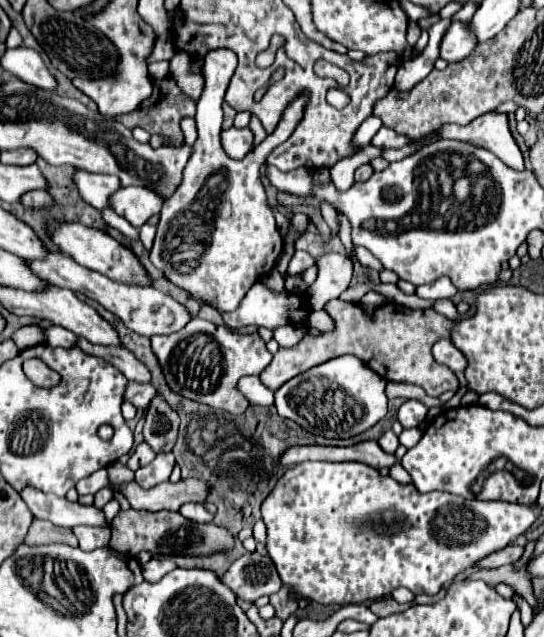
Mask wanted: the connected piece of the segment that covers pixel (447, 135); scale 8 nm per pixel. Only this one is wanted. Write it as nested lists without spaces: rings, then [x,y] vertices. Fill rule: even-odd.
[[[489,111],[477,119],[473,119],[467,125],[441,125],[435,133],[431,133],[437,139],[455,139],[463,143],[471,143],[481,149],[489,149],[495,153],[505,165],[509,165],[515,171],[523,171],[523,155],[509,131],[509,121],[505,113]]]

